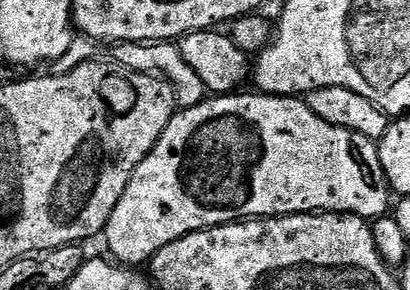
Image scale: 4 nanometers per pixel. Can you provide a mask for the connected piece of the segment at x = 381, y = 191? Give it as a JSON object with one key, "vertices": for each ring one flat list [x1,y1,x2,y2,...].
{"vertices":[[256,92,240,95,213,95,204,101,200,101,195,107,181,109,174,113,171,123,163,131,163,135,157,140,154,147,135,167,131,179,127,183,127,191,115,203,115,211,111,211,111,219,105,224,103,241,109,244,109,249,114,253,120,264,126,267,141,267,141,264,152,262,153,256,167,243,175,243,175,239,183,239,189,233,197,233,200,229,214,229,217,225,232,225,234,221,246,219,264,219,267,217,287,217,290,213,315,213,324,211,327,213,353,213,357,217,376,219,384,217,391,209,391,190,389,181,385,178,383,163,379,159,377,150,378,142,370,137,364,137,358,133,352,133,349,129,335,127,327,123,327,119,319,119,315,111,309,109,304,100,297,97,274,97,272,95,258,95]]}

